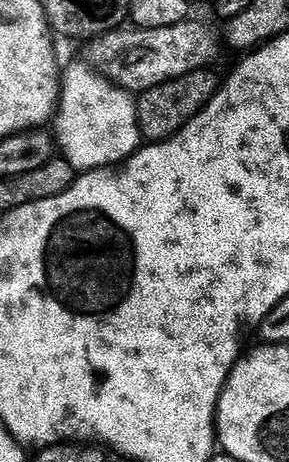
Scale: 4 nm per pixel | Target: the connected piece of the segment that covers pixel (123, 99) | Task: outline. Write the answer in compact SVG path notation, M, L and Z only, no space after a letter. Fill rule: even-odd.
M73 60L72 64L63 70L60 100L54 118L54 126L56 125L54 133L58 138L59 152L62 154L63 160L68 161L70 167L76 169L77 174L89 173L91 169L115 167L120 162L128 160L142 145L140 124L136 118L137 98L127 89L121 89L113 81L109 81L87 60L84 61Z

